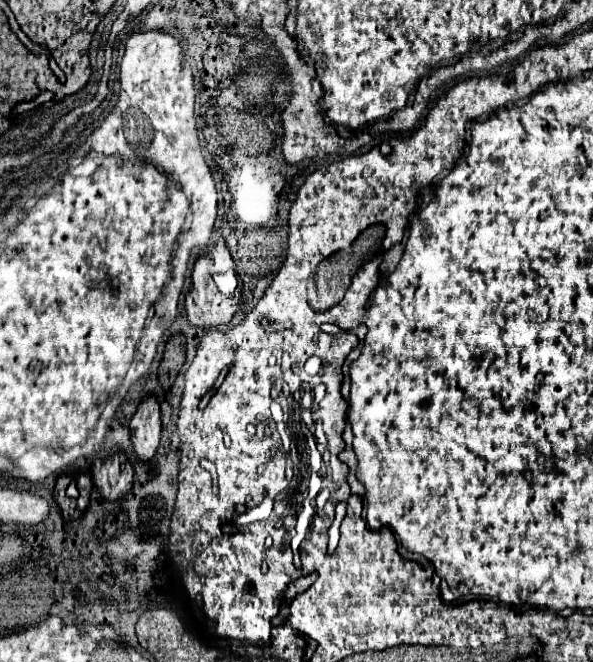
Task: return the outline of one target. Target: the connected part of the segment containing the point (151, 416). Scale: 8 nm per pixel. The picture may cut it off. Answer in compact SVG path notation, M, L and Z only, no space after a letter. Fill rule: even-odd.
M150 395L140 403L136 415L130 421L130 435L138 461L148 465L154 459L162 437L162 419L156 397Z

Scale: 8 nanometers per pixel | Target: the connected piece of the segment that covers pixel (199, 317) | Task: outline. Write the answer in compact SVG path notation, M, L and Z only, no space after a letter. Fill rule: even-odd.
M218 241L216 247L214 247L208 255L204 255L204 257L200 257L200 259L196 261L194 271L192 271L192 289L190 289L190 293L186 295L188 321L190 321L190 325L192 325L196 331L204 329L204 325L218 325L218 327L220 327L220 325L228 325L228 323L232 321L232 317L236 315L236 311L238 311L238 307L240 307L240 299L222 295L222 293L216 289L214 279L212 279L215 271L224 272L234 268L234 261L229 249L226 249L226 243L224 243L224 241Z

